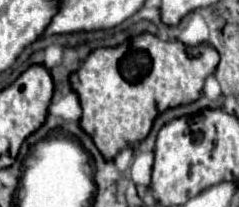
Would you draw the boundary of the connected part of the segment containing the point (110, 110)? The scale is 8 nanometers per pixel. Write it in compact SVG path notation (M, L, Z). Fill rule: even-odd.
M148 32L134 36L114 48L96 48L94 52L88 54L82 66L70 76L72 88L78 92L82 104L82 120L80 120L82 130L92 136L94 144L104 154L104 158L112 160L126 144L136 144L148 136L152 122L160 110L194 102L202 92L206 76L212 74L216 66L218 52L214 46L200 44L188 50L188 46L182 44L180 40L162 42L158 36Z

